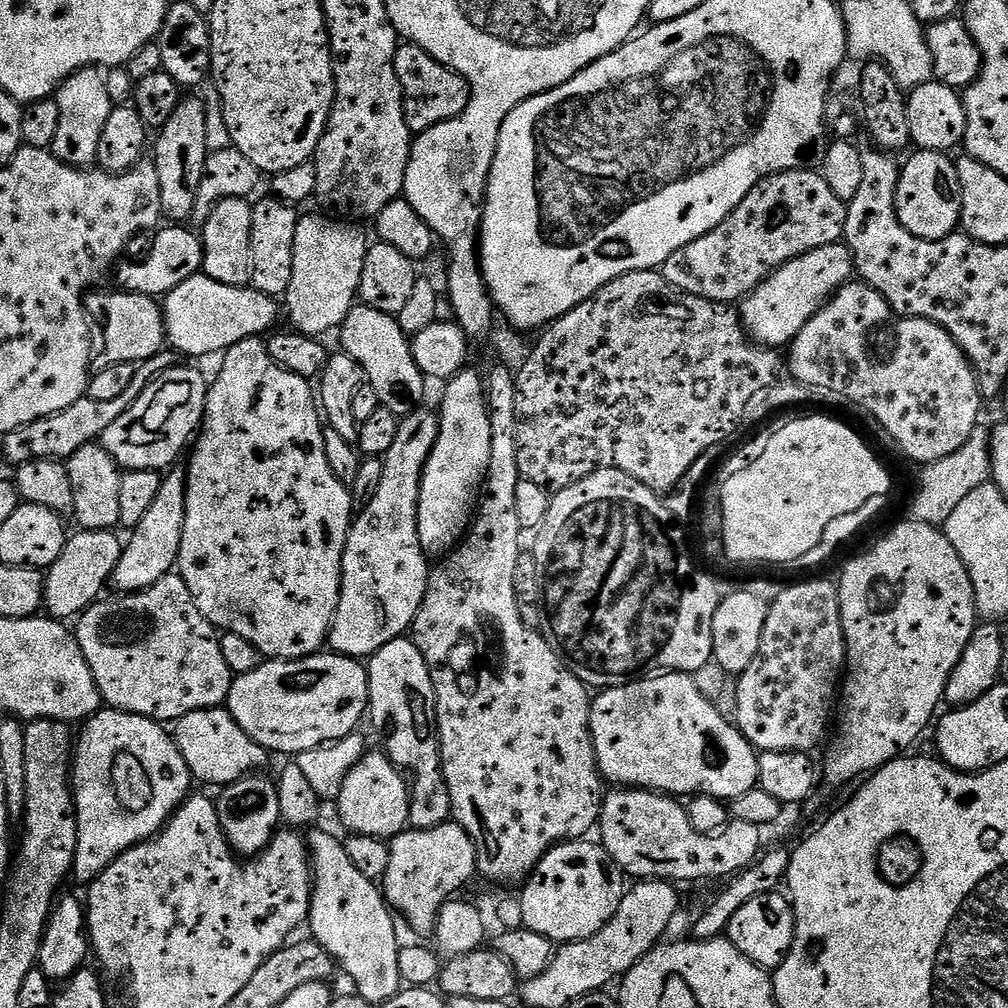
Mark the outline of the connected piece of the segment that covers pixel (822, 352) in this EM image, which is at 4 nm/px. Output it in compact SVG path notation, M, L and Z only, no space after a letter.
M843 284L792 339L787 349L788 356L786 352L786 364L792 367L791 379L801 384L822 386L833 394L845 392L892 435L893 442L910 459L917 460L917 465L933 464L938 462L938 458L946 458L966 446L969 438L978 431L979 424L976 423L980 420L980 407L986 400L968 355L961 350L952 335L933 320L901 319L900 348L896 348L896 356L892 356L892 360L876 360L876 356L872 356L872 348L868 348L868 328L876 328L876 324L884 320L884 308L887 305L886 297L868 284Z

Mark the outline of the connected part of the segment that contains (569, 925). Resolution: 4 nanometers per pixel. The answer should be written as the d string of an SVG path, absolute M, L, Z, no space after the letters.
M581 838L565 842L549 848L548 853L540 860L531 876L523 885L519 898L522 904L523 927L542 934L547 940L553 942L571 942L590 938L614 918L618 906L622 902L626 891L625 873L612 861L603 843L591 844L591 839Z

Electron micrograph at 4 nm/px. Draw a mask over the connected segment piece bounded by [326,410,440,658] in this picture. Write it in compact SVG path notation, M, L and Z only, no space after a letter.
M417 410L411 412L408 416L401 419L398 426L398 438L394 438L394 446L390 446L388 453L382 458L384 465L382 466L382 482L378 482L378 494L374 494L374 498L369 504L363 505L364 512L355 517L352 522L352 529L348 532L346 538L346 550L342 554L342 582L340 583L340 597L338 598L338 610L332 619L332 628L328 632L326 641L327 647L335 652L337 656L351 656L353 658L371 658L378 650L382 650L382 646L386 646L386 642L401 639L411 629L414 618L418 614L418 610L422 606L422 598L426 594L426 586L430 575L430 560L425 556L420 539L418 538L418 522L416 515L418 514L418 498L420 497L420 483L424 477L424 467L432 453L434 442L440 433L440 417L435 411L424 412L425 410Z

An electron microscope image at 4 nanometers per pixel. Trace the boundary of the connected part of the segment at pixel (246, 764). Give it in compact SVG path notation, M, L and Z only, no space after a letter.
M227 707L194 710L181 720L175 721L174 739L186 766L197 781L205 780L208 784L223 786L233 784L235 780L249 775L253 770L260 770L270 759L268 749L263 748L254 738L235 721Z

